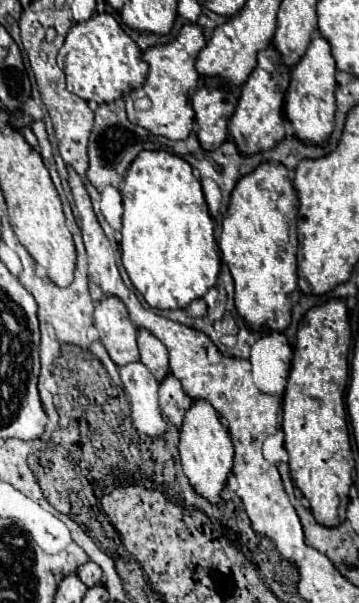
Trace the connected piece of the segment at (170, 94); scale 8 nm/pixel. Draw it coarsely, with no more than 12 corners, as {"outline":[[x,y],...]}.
{"outline":[[185,24],[143,52],[151,108],[135,124],[169,140],[193,130],[195,60],[205,38]]}

